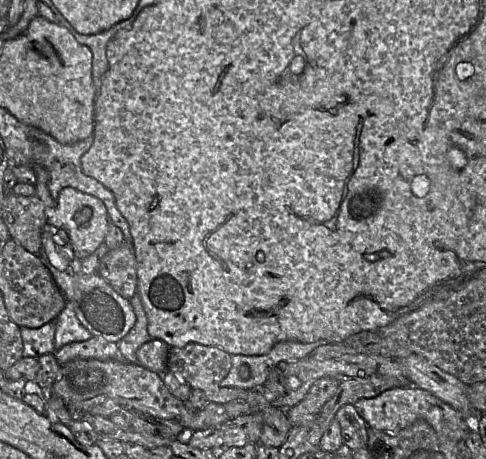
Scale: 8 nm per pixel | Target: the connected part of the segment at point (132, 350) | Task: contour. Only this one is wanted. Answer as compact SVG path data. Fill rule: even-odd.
M138 292L134 294L130 302L135 312L136 322L132 329L117 343L126 362L137 364L138 349L152 338L147 330L147 316Z

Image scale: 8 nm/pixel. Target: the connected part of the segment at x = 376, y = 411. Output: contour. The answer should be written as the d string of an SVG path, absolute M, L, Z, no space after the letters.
M414 385L386 390L377 397L360 399L353 406L368 427L383 432L396 433L412 425L418 419L423 419L439 436L451 441L466 440L470 433L466 419L459 411L430 392Z

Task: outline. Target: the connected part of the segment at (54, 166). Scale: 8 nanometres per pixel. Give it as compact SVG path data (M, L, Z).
M13 118L5 119L5 121L12 134L15 134L15 140L18 143L16 146L10 146L11 151L6 149L7 156L12 165L42 165L49 173L48 188L54 200L58 199L60 191L66 187L73 187L83 193L99 198L107 208L110 222L121 229L126 243L132 243L128 222L118 210L113 193L96 179L85 175L82 170L81 158L92 146L94 142L93 135L72 144L62 144L43 130L27 125L20 120Z

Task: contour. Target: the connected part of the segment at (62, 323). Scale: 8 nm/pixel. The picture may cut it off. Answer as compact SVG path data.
M66 302L57 317L55 331L55 348L59 349L72 342L90 339L93 334L77 318L72 303Z

